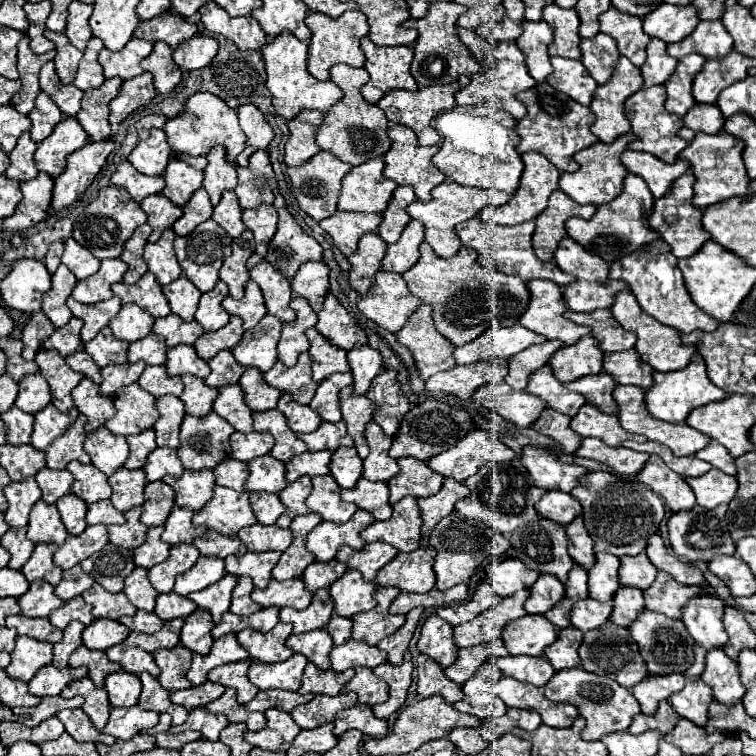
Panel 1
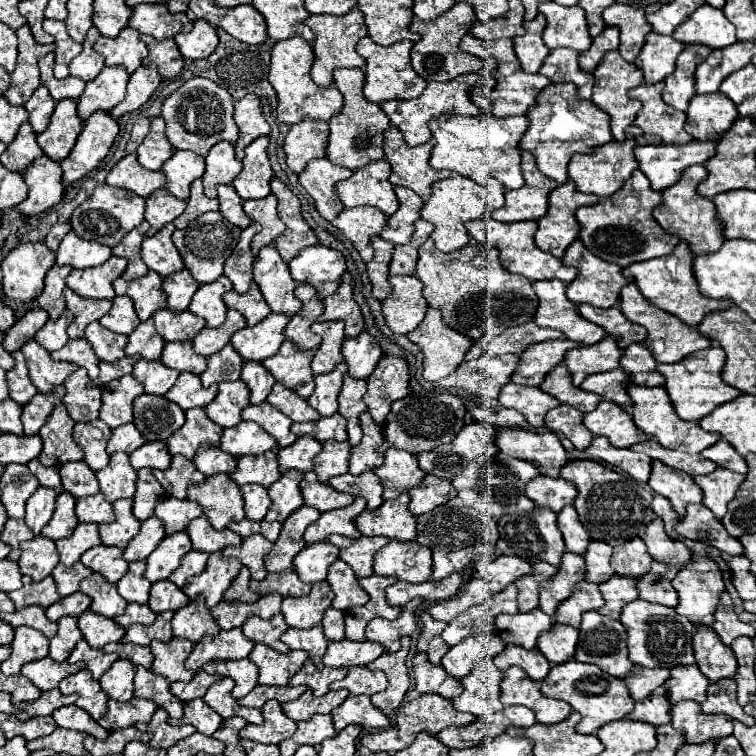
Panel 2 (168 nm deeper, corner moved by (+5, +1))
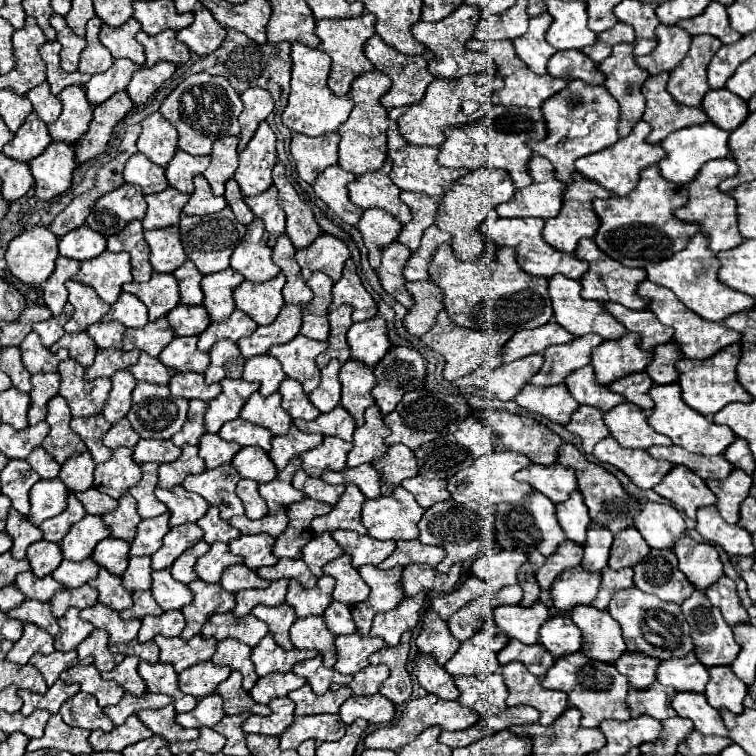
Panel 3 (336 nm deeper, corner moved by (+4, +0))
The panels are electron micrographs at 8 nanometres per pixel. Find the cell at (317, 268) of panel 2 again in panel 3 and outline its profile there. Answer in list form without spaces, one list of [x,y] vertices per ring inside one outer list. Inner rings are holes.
[[[321,233],[307,249],[297,251],[295,259],[303,273],[309,275],[309,273],[321,271],[333,281],[339,281],[343,265],[349,259],[349,249],[337,237]]]

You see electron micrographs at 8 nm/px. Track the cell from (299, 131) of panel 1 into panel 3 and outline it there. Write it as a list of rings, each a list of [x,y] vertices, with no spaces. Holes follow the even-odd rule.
[[[295,133],[291,139],[291,155],[299,177],[307,183],[313,183],[325,167],[337,165],[337,145],[339,133],[327,133],[321,137]]]

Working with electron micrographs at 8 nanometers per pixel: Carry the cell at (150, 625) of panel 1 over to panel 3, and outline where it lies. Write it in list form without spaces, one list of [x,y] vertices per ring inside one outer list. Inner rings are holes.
[[[151,591],[145,593],[133,593],[133,607],[121,611],[119,615],[129,621],[129,619],[143,619],[147,615],[161,615],[163,609],[155,603],[155,599],[151,597]]]

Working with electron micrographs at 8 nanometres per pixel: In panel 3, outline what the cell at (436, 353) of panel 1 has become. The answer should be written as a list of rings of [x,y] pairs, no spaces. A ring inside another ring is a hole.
[[[441,311],[437,315],[435,325],[429,329],[429,333],[421,335],[421,343],[425,343],[429,349],[433,349],[439,355],[443,355],[443,359],[445,359],[443,377],[447,381],[453,381],[457,377],[463,377],[463,375],[471,373],[481,363],[489,363],[489,367],[499,367],[501,361],[499,361],[497,353],[507,343],[509,337],[511,337],[511,333],[501,333],[501,331],[473,331],[473,329],[459,327],[459,325],[455,325],[455,323],[449,321],[449,317],[447,317],[445,311]]]

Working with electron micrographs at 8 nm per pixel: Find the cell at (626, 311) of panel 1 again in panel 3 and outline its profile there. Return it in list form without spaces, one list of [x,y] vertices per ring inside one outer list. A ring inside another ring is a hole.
[[[643,281],[637,287],[637,295],[639,297],[649,297],[649,305],[647,309],[663,323],[675,329],[675,337],[673,341],[679,345],[679,353],[683,355],[683,359],[707,359],[709,355],[719,353],[723,347],[733,345],[741,339],[741,333],[727,329],[723,323],[709,323],[697,315],[693,315],[693,311],[685,309],[685,305],[681,305],[681,301],[677,301],[677,297],[673,297],[673,293],[665,287],[659,287],[651,281]]]

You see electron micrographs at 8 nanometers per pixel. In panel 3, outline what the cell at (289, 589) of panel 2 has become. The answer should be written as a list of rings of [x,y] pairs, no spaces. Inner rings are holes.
[[[281,559],[277,565],[273,567],[261,567],[257,571],[257,575],[261,579],[267,581],[275,581],[275,579],[295,579],[299,581],[299,585],[303,585],[305,589],[311,589],[317,583],[317,577],[311,575],[309,567],[305,565],[305,561],[301,559]]]

